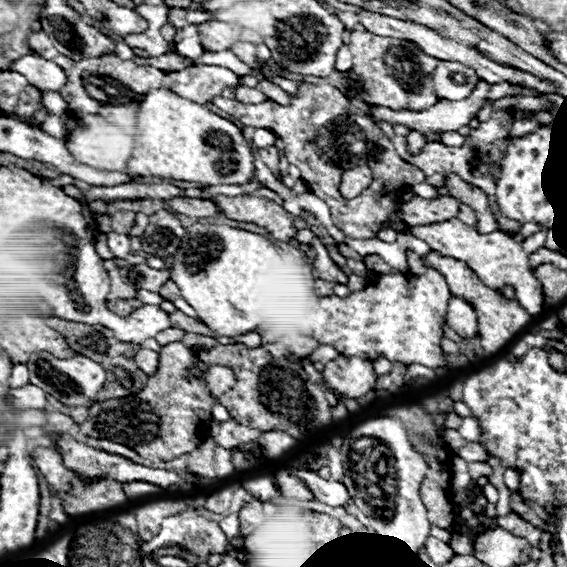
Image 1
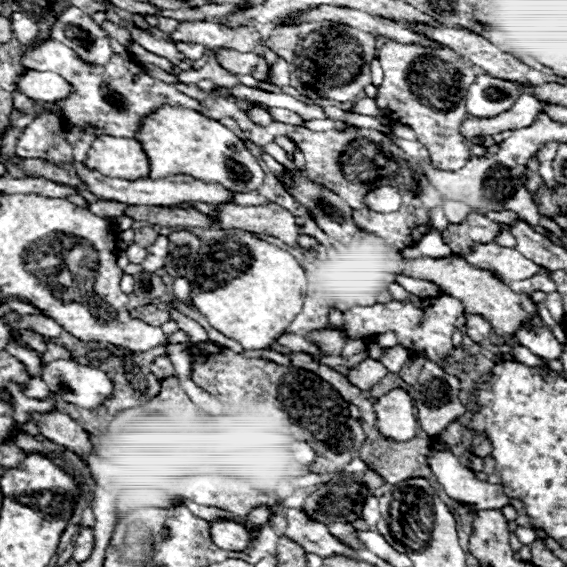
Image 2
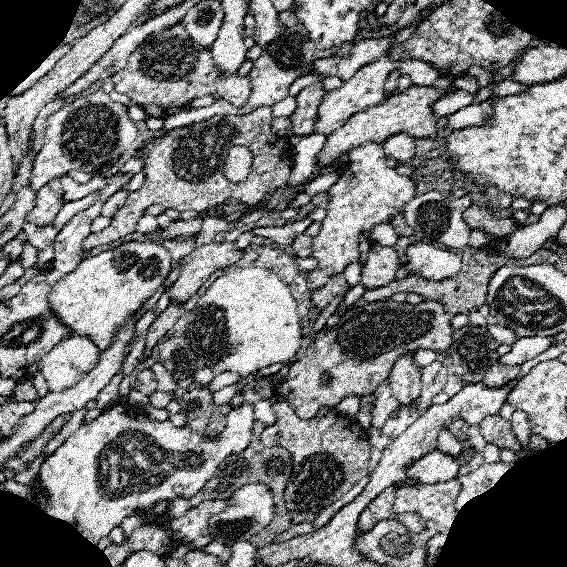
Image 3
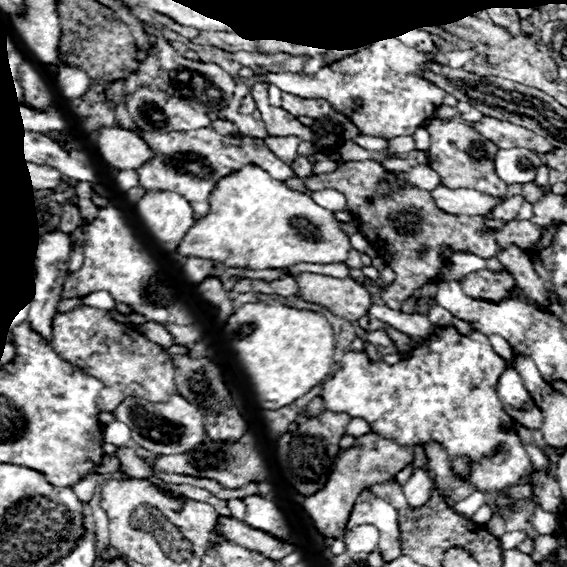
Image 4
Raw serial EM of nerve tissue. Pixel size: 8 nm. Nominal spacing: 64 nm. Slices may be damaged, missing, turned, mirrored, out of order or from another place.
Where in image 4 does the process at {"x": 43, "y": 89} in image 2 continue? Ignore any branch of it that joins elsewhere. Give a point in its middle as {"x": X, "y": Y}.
{"x": 123, "y": 150}

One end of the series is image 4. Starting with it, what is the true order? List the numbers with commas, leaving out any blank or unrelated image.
4, 1, 3, 2

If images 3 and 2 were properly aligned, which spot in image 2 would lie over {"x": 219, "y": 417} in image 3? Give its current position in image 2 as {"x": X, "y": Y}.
{"x": 153, "y": 316}

